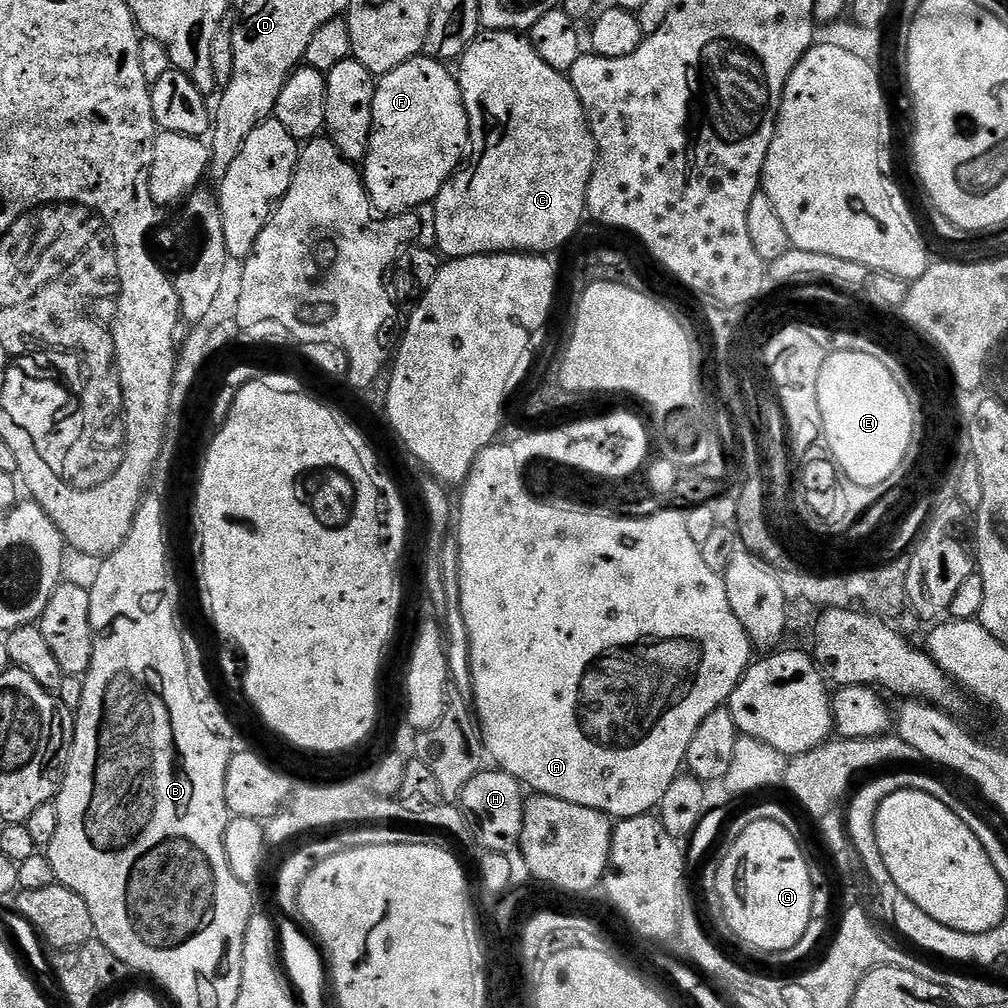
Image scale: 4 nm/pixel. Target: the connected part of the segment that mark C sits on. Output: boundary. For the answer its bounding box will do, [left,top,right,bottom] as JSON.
[431,30,596,260]

